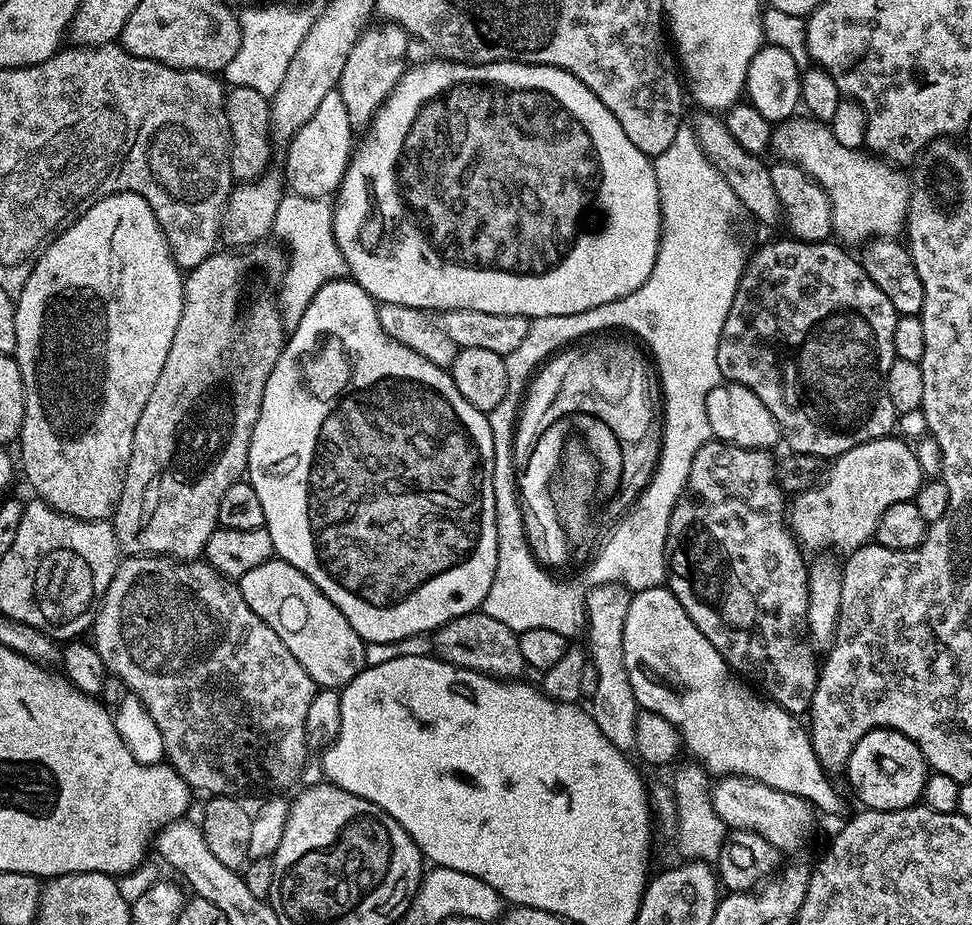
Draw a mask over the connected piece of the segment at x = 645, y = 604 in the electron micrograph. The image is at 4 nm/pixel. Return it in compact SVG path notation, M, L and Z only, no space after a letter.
M667 587L647 588L633 595L626 614L626 630L622 634L622 650L626 654L626 674L630 674L637 705L645 712L662 714L666 722L679 728L683 747L687 751L689 748L693 752L691 755L713 777L745 776L774 786L774 790L786 790L786 794L800 796L813 809L820 811L821 808L828 816L845 815L844 800L828 781L831 780L829 773L820 767L807 727L733 672L710 638L694 626L690 614L682 610L678 598L674 598Z

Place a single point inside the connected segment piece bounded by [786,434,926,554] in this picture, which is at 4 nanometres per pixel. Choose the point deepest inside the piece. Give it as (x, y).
(841, 512)

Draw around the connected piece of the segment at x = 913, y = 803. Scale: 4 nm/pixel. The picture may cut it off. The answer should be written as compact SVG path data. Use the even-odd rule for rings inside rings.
M875 728L861 738L850 754L846 769L848 784L856 791L865 809L915 808L921 803L924 784L930 775L924 756L925 749L901 732L895 732L892 728Z

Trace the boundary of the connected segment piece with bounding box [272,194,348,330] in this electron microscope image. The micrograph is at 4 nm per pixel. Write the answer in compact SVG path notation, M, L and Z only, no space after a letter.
M285 194L282 202L278 202L278 214L274 214L272 232L288 251L288 268L284 272L282 286L278 289L280 316L284 319L285 329L291 330L298 326L302 314L306 314L306 306L310 306L314 294L318 294L326 282L339 280L348 271L346 258L342 258L342 250L338 250L338 242L334 238L332 210L333 205L327 199Z

